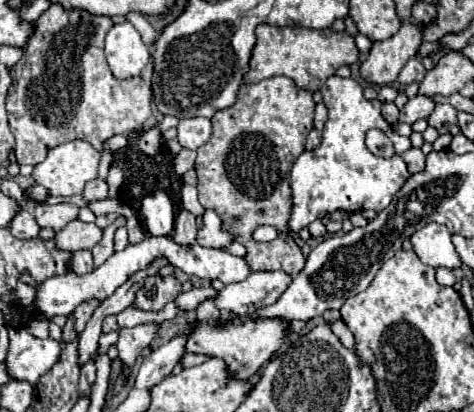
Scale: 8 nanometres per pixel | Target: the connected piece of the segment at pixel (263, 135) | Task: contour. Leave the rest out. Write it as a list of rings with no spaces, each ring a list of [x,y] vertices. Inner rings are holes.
[[[273,76],[261,82],[247,82],[239,90],[239,100],[231,108],[219,110],[211,118],[213,134],[209,142],[197,150],[195,172],[199,176],[199,184],[197,184],[199,202],[203,208],[215,210],[223,220],[223,228],[233,232],[237,242],[247,246],[249,252],[245,260],[251,266],[251,270],[283,270],[291,276],[297,276],[305,266],[301,248],[289,238],[287,232],[287,220],[291,212],[289,170],[293,162],[299,158],[299,154],[305,150],[305,138],[313,130],[313,112],[315,112],[313,94],[301,90],[287,76]],[[261,224],[275,226],[277,230],[281,230],[281,236],[273,242],[253,240],[253,232]]]

